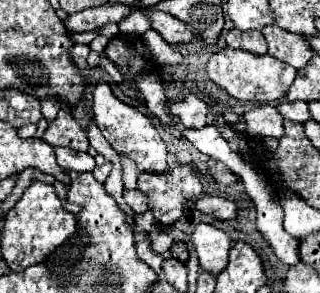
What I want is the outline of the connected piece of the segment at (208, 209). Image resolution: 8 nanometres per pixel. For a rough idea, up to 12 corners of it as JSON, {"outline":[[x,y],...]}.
{"outline":[[203,196],[197,210],[221,221],[237,218],[240,207],[229,196]]}

